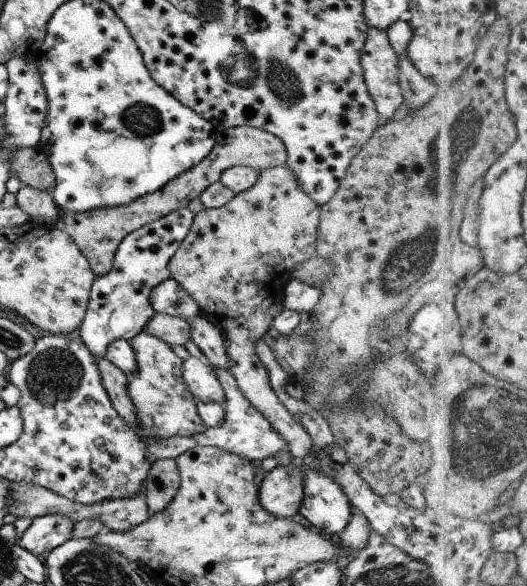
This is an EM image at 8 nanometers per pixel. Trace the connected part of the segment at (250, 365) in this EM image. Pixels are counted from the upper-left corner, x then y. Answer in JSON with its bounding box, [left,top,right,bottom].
[167,165,320,459]

